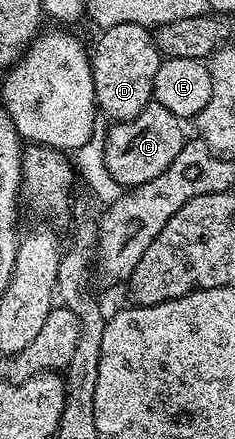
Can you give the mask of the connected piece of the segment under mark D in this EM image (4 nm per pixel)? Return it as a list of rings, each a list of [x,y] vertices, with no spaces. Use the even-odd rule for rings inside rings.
[[[119,23],[100,34],[97,46],[92,46],[93,86],[98,110],[110,118],[110,122],[130,121],[153,101],[155,71],[162,63],[154,34],[146,26],[135,23]]]

